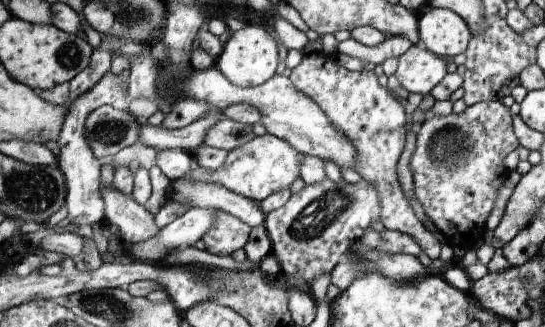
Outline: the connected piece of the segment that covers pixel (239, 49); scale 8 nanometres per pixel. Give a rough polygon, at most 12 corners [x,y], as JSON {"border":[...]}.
{"border":[[261,25],[232,33],[215,67],[235,86],[275,76],[279,46]]}

